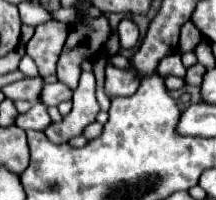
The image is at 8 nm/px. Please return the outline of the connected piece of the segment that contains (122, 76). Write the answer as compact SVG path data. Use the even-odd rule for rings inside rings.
M113 64L105 68L105 94L109 98L131 96L137 88L139 88L139 80L131 72L119 70Z

